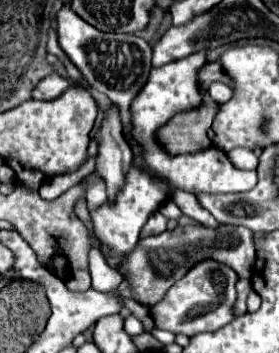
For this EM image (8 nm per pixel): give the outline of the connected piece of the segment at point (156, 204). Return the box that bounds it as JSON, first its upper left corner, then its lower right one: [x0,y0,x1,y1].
[90,50,256,254]

